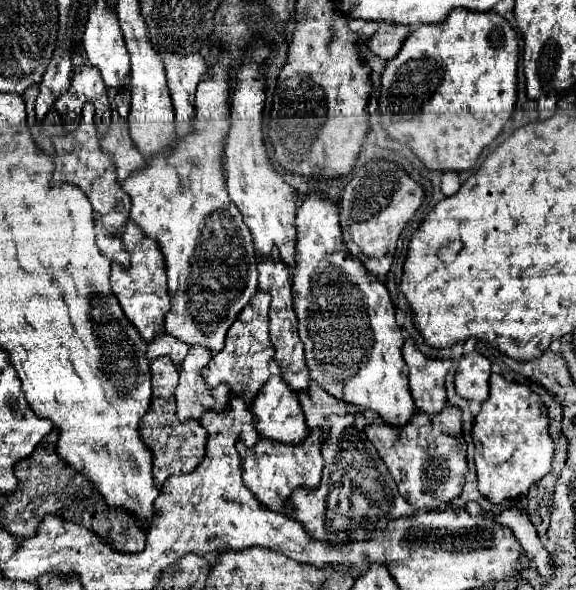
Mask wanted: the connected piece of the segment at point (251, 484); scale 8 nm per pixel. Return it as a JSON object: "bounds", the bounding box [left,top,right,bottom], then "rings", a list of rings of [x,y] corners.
{"bounds":[238,433,324,513],"rings":[[[310,433],[302,443],[290,445],[260,437],[254,447],[246,447],[238,441],[238,453],[242,457],[242,477],[244,485],[256,495],[256,499],[272,511],[284,513],[284,503],[298,485],[318,487],[324,459],[320,455],[320,437],[322,433]]]}

